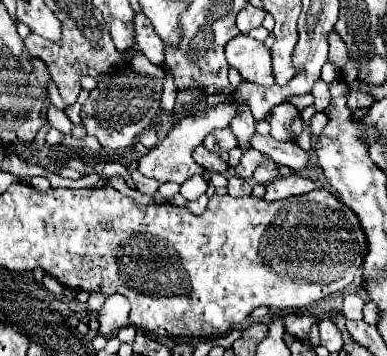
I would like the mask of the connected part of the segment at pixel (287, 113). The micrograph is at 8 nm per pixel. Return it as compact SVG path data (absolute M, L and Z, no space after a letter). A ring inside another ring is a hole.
M280 103L280 105L276 105L270 111L270 119L268 119L270 127L272 127L270 135L274 139L278 139L278 141L288 141L290 135L292 135L292 123L296 121L298 113L300 111L292 103Z

